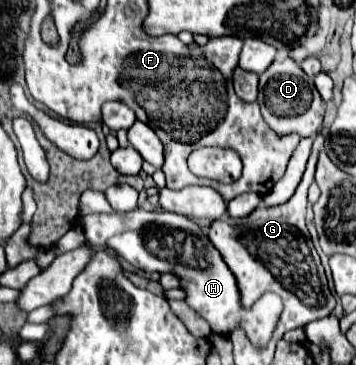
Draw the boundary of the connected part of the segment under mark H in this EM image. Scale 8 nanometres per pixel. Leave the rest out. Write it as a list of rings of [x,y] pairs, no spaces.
[[[130,211],[130,213],[92,213],[92,215],[80,215],[80,223],[84,225],[84,235],[86,241],[94,247],[94,249],[104,249],[110,247],[118,257],[122,257],[124,261],[130,261],[134,267],[142,269],[142,271],[150,271],[150,273],[172,273],[176,277],[182,279],[182,291],[186,293],[186,305],[190,309],[194,309],[196,313],[200,313],[200,317],[204,317],[212,329],[212,333],[224,335],[228,337],[234,329],[242,329],[246,333],[246,337],[250,337],[252,345],[256,345],[258,349],[266,347],[266,343],[272,337],[274,325],[280,319],[282,313],[282,299],[276,293],[264,293],[250,309],[242,309],[240,305],[240,297],[238,297],[238,281],[234,281],[234,273],[230,273],[226,261],[222,261],[222,255],[218,253],[218,249],[214,249],[214,245],[210,245],[210,239],[206,237],[206,231],[202,231],[192,219],[176,215],[176,213],[166,213],[166,211]]]

